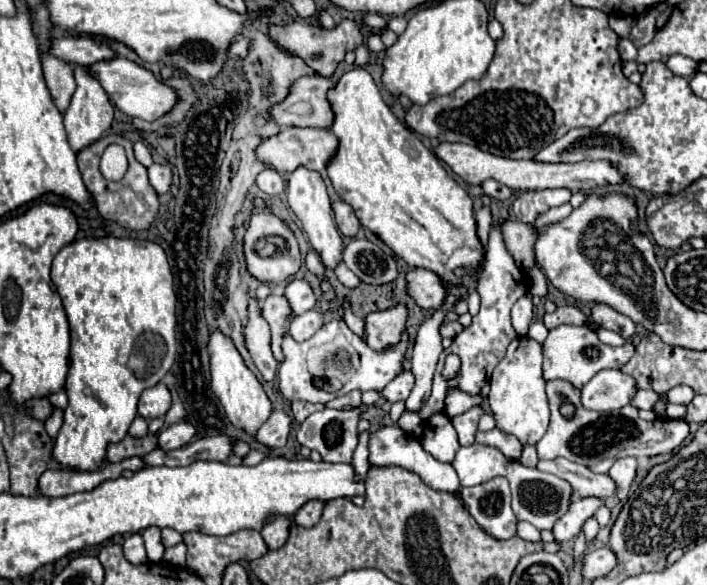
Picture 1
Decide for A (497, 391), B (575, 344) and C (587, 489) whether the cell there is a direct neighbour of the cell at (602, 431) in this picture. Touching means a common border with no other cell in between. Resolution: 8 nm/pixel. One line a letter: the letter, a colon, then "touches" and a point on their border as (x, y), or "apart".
A: touches (549, 414)
B: touches (564, 380)
C: touches (574, 462)

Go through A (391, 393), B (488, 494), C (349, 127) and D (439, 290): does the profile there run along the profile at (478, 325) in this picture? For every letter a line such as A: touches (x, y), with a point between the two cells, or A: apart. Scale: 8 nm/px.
A: apart
B: apart
C: touches (431, 380)
D: apart

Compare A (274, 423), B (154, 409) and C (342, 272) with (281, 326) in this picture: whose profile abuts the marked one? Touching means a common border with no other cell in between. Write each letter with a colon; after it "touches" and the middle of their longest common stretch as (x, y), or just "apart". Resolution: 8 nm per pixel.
A: apart
B: apart
C: apart

